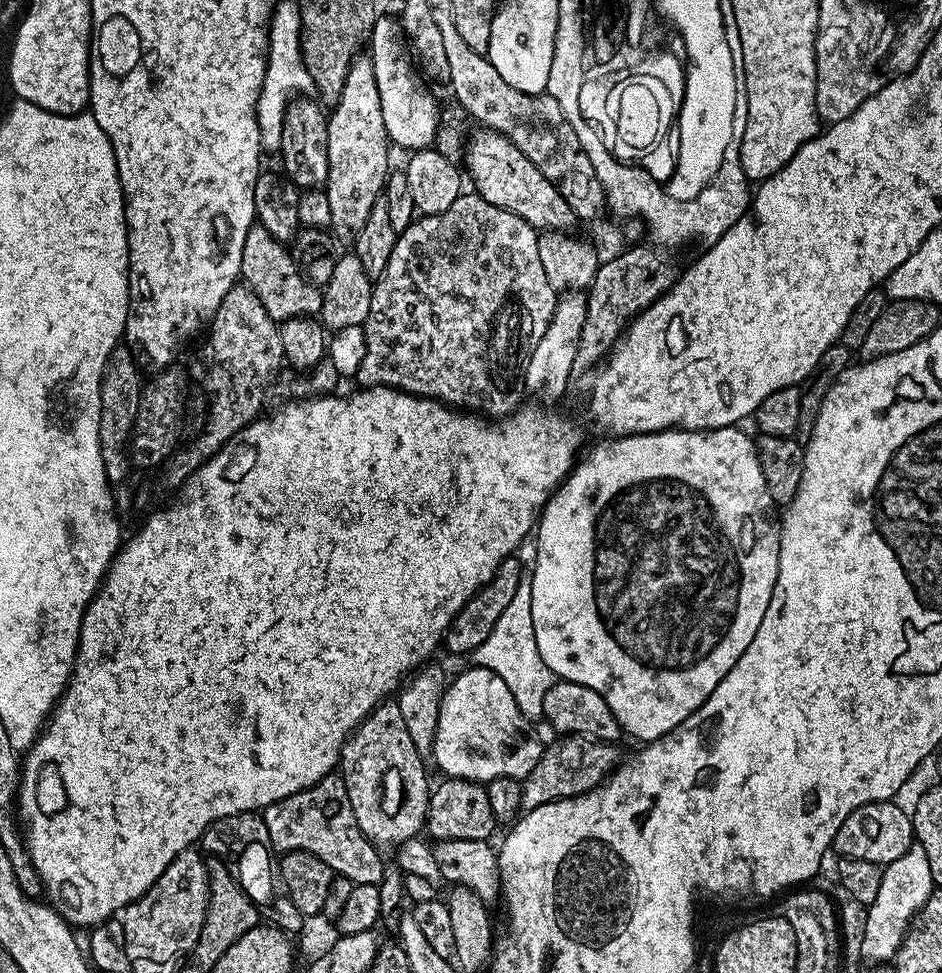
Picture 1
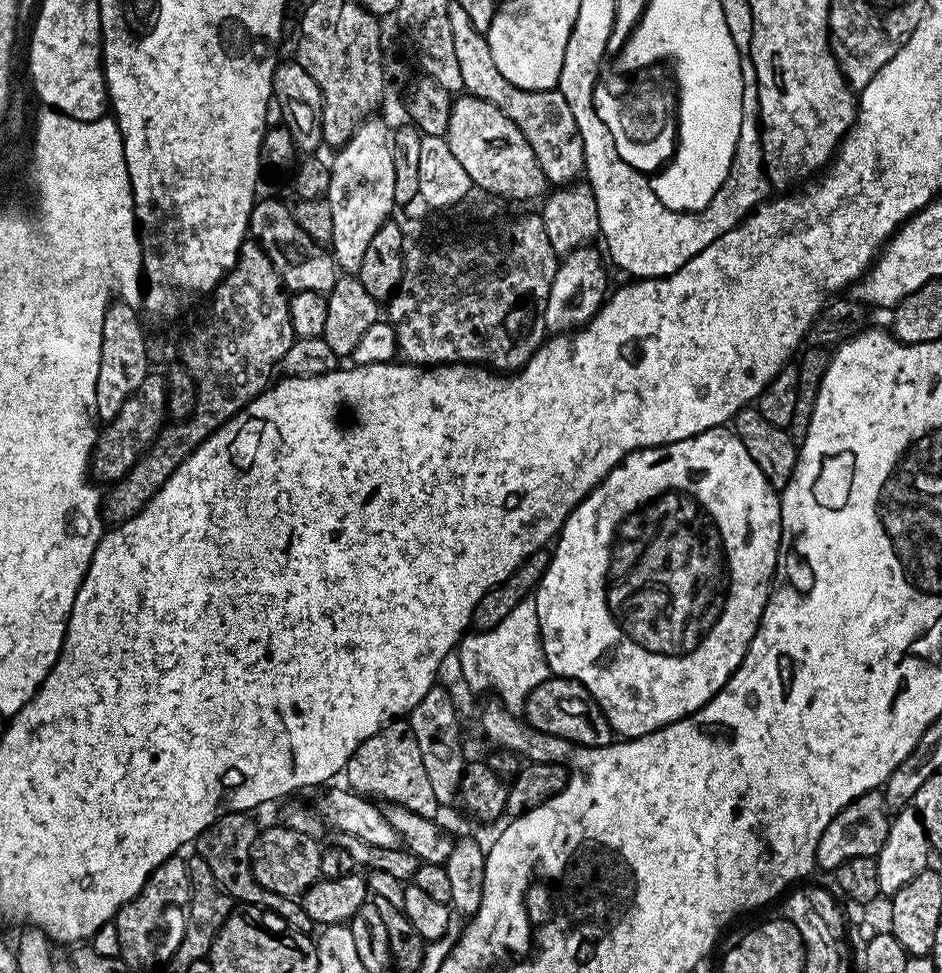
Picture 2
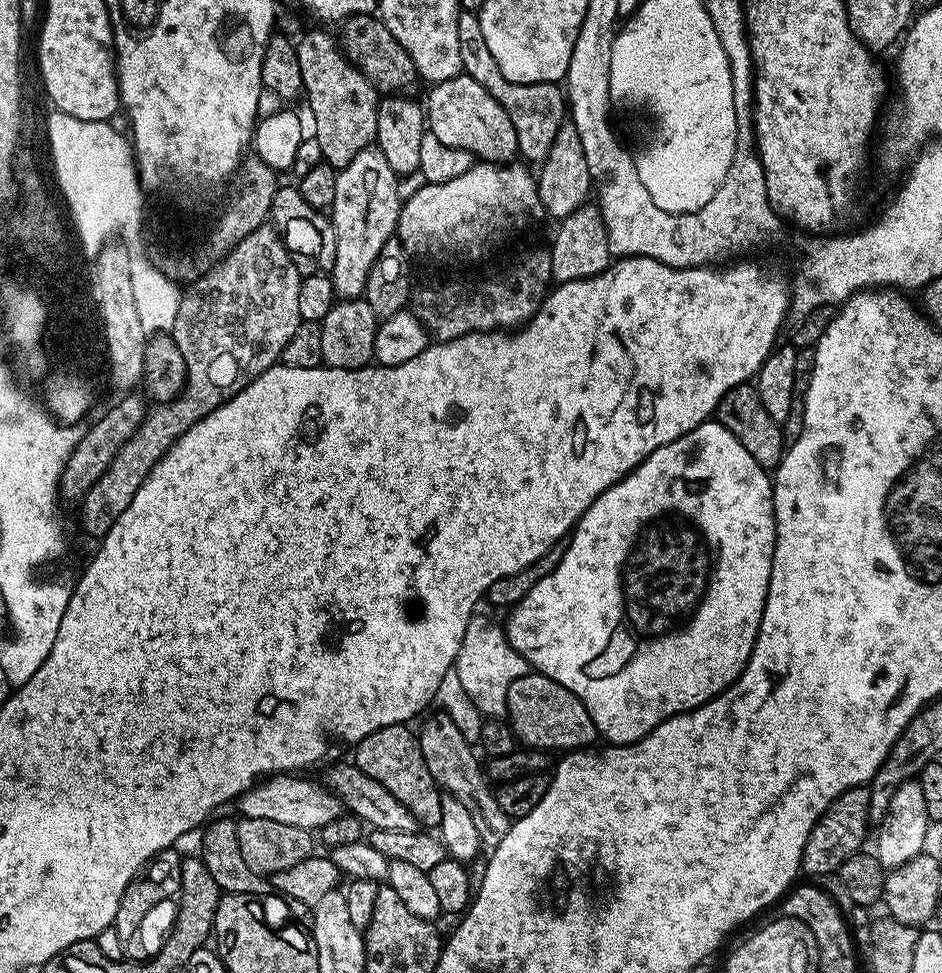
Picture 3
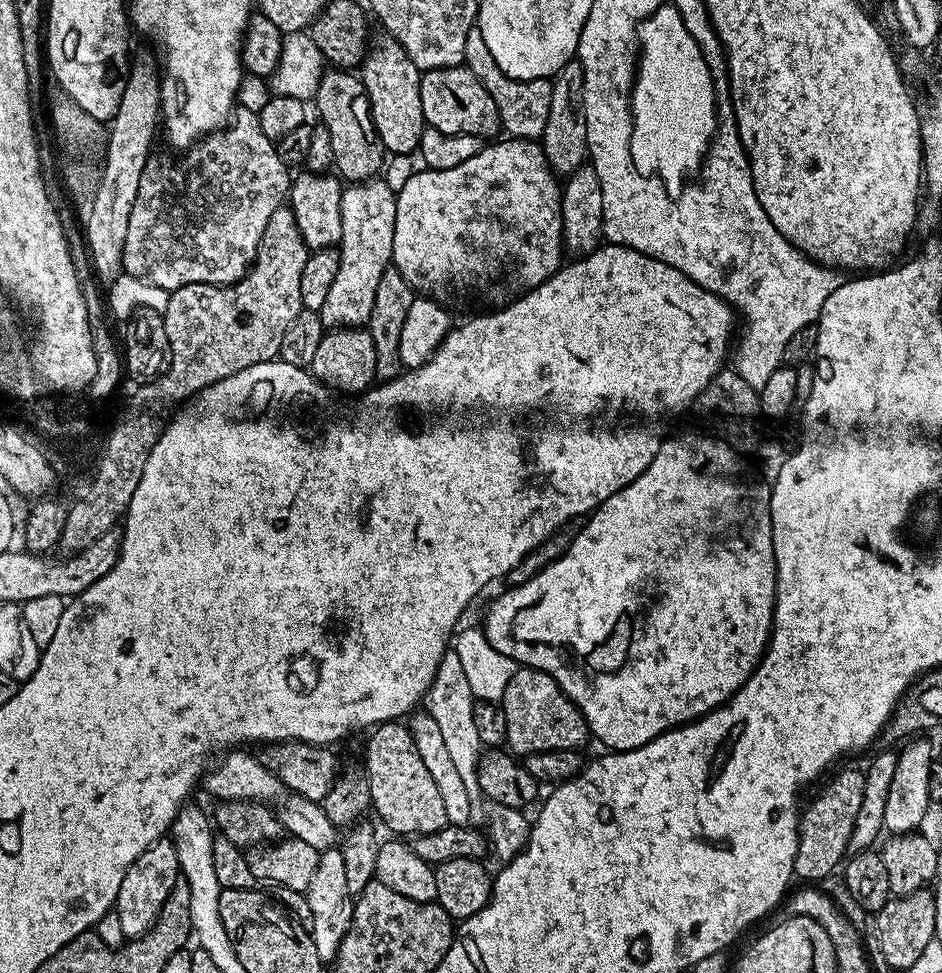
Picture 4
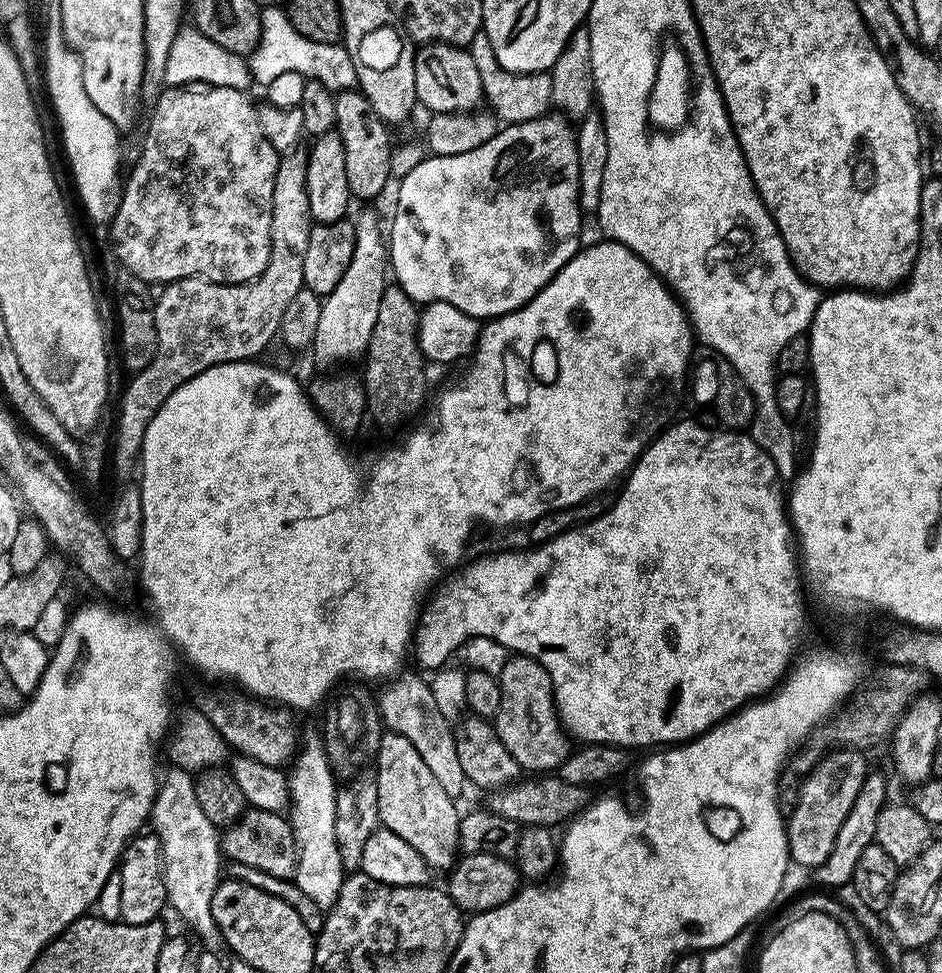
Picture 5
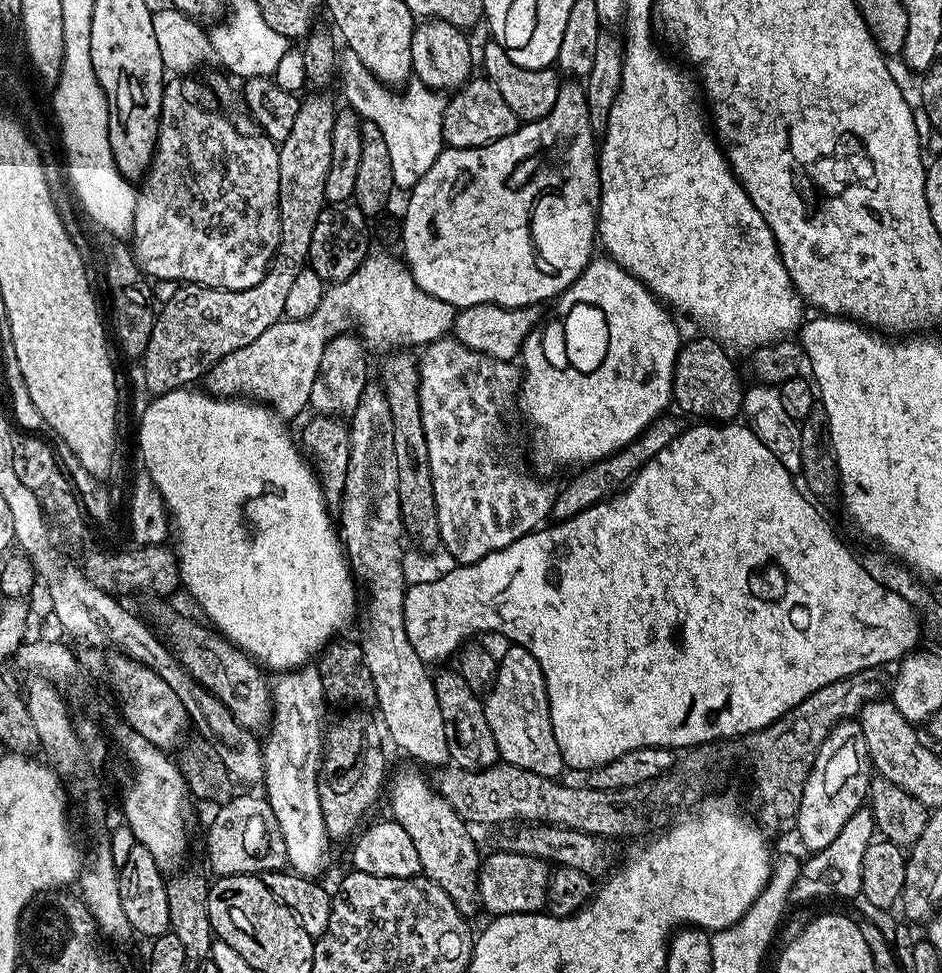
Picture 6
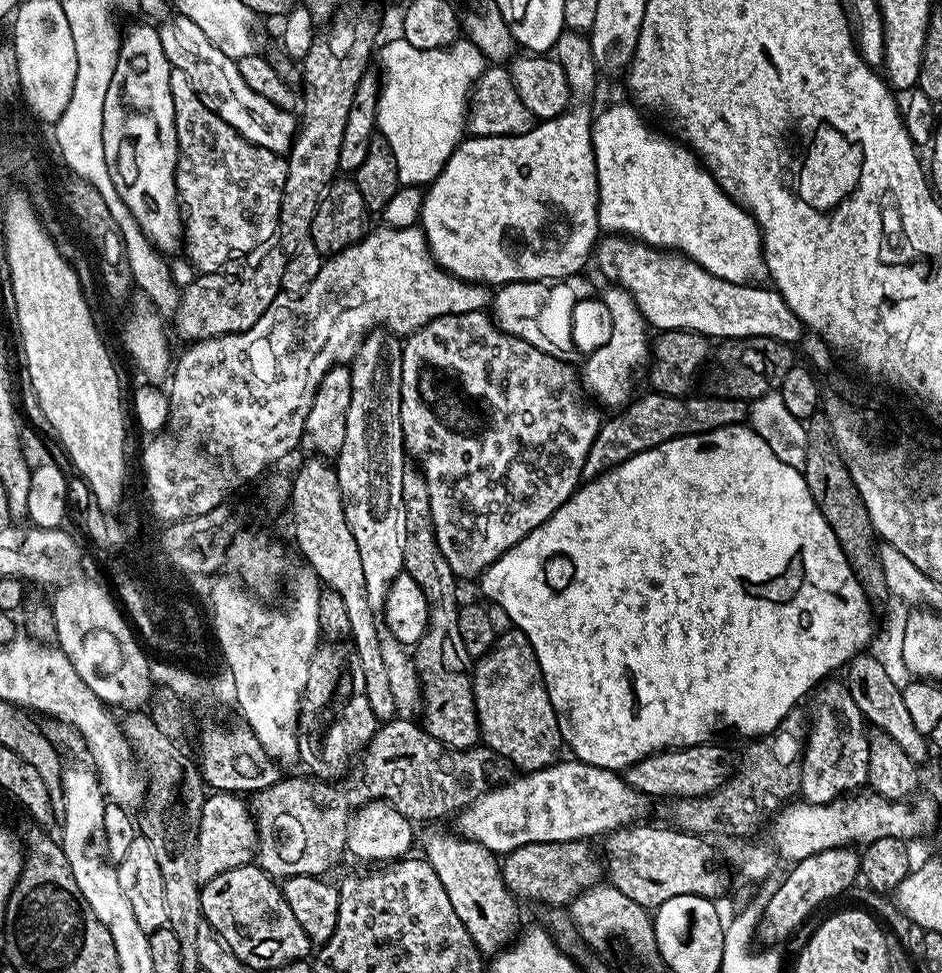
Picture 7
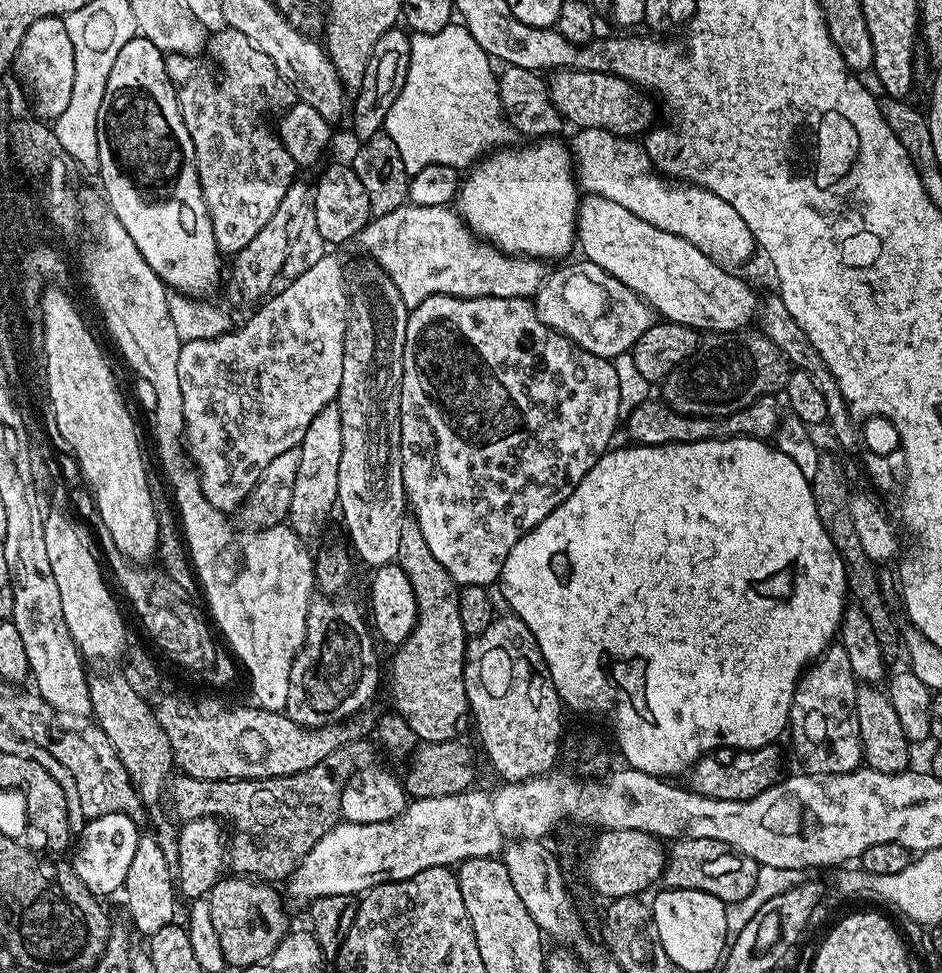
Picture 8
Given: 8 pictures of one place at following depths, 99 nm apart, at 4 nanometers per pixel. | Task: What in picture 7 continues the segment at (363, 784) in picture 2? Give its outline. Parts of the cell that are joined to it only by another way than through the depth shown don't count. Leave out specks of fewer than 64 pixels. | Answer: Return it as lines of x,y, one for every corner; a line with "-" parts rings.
450,830
430,831
424,838
422,852
446,889
450,906
454,906
454,914
462,918
462,926
466,926
470,938
481,953
495,954
511,945
521,927
520,912
516,909
517,897
513,896
500,877
501,863
497,855
480,843
474,843

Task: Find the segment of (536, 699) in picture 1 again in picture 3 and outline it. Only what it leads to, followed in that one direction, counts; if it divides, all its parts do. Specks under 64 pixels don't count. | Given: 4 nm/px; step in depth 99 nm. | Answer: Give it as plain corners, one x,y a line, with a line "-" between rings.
473,615
467,624
453,671
480,713
488,718
502,718
507,715
506,694
509,692
510,683
527,675
530,665
524,656
510,647
505,629
488,617
480,615

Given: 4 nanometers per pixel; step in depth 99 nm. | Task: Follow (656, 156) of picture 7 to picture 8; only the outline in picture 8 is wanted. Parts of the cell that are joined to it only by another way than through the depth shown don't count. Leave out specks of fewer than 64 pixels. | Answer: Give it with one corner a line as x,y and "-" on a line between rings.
581,128
575,134
577,136
570,140
570,151
579,187
587,195
610,198
610,202
618,202
618,206
626,206
630,214
638,214
638,218
650,222
650,226
686,238
686,242
698,246
698,250
702,250
718,264
736,266
732,264
740,264
743,260
751,258
752,248
754,252
752,235
746,222
738,218
738,210
734,210
730,202
722,202
718,194
707,192
705,188
673,186
653,168
650,158
644,152
643,143
635,139
615,136
613,132
607,132
601,128

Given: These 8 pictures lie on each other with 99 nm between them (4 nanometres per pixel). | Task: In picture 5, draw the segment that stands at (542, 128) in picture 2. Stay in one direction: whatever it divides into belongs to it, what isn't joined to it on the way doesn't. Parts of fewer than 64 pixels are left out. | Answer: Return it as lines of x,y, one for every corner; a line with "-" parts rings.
483,30
477,32
472,40
470,51
478,78
482,78
482,90
487,107
494,113
497,121
505,125
530,122
545,115
552,108
552,78
548,72
511,72
503,68
490,46
488,36

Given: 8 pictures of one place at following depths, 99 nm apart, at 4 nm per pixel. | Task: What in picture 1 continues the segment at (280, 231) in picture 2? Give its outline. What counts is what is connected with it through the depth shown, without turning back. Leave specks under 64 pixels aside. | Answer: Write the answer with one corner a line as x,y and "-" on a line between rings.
258,222
253,223
246,234
246,242
242,245
240,276
243,283
255,292
272,320
283,322
295,316
315,317
322,306
324,293
306,279
303,272
298,270
295,255
284,248
287,247
275,240
270,230
266,230

